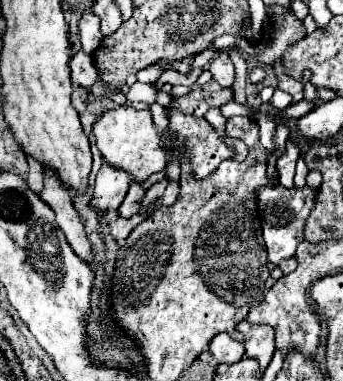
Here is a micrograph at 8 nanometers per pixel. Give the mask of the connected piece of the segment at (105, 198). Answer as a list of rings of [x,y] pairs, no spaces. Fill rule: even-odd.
[[[103,165],[101,171],[97,173],[91,207],[101,213],[117,211],[127,195],[129,181],[131,181],[131,177],[123,169]]]

